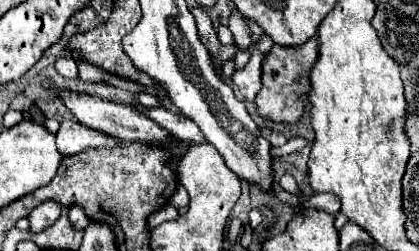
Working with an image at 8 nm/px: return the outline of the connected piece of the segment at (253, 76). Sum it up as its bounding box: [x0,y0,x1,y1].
[231,51,263,101]

